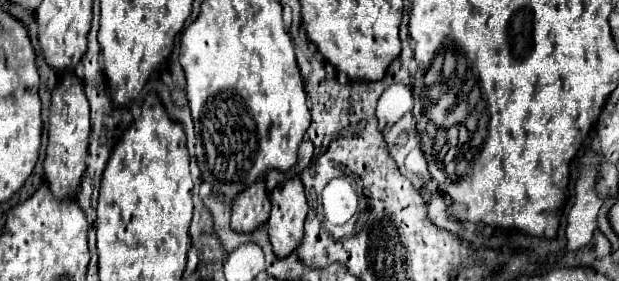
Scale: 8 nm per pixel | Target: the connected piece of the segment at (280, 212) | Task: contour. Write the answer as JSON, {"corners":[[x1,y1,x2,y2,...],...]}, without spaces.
{"corners":[[298,176,278,184,270,194,270,202,272,212,266,226,270,242,274,246,274,254,278,258,284,258,298,248,304,236,302,226,308,214,304,184,300,182]]}

